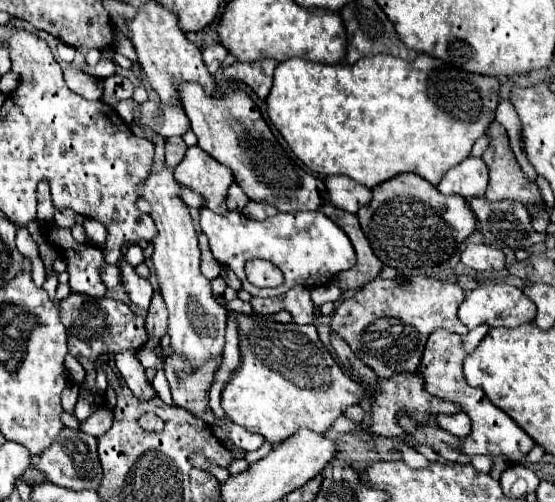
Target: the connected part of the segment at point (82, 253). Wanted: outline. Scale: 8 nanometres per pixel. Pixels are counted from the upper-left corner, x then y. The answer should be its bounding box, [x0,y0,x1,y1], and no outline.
[46,220,106,298]

